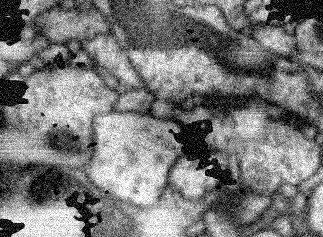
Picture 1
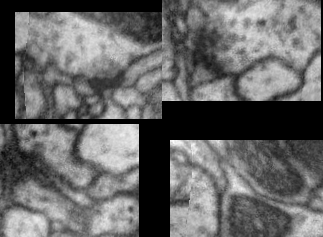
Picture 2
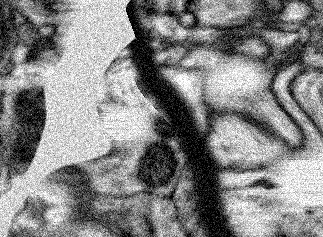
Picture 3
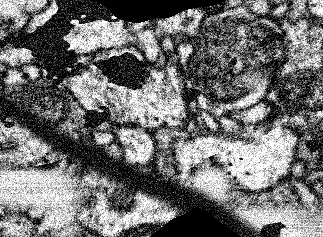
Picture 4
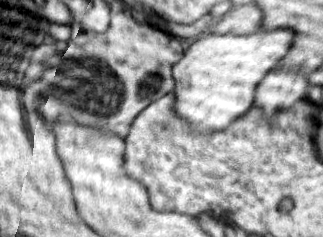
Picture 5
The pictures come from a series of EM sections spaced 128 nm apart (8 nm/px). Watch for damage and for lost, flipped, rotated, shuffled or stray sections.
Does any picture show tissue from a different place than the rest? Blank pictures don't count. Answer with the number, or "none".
4

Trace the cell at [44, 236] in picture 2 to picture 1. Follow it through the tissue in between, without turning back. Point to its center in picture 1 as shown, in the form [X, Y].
[273, 38]

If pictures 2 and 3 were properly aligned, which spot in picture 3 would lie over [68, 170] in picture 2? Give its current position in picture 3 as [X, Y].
[188, 75]

